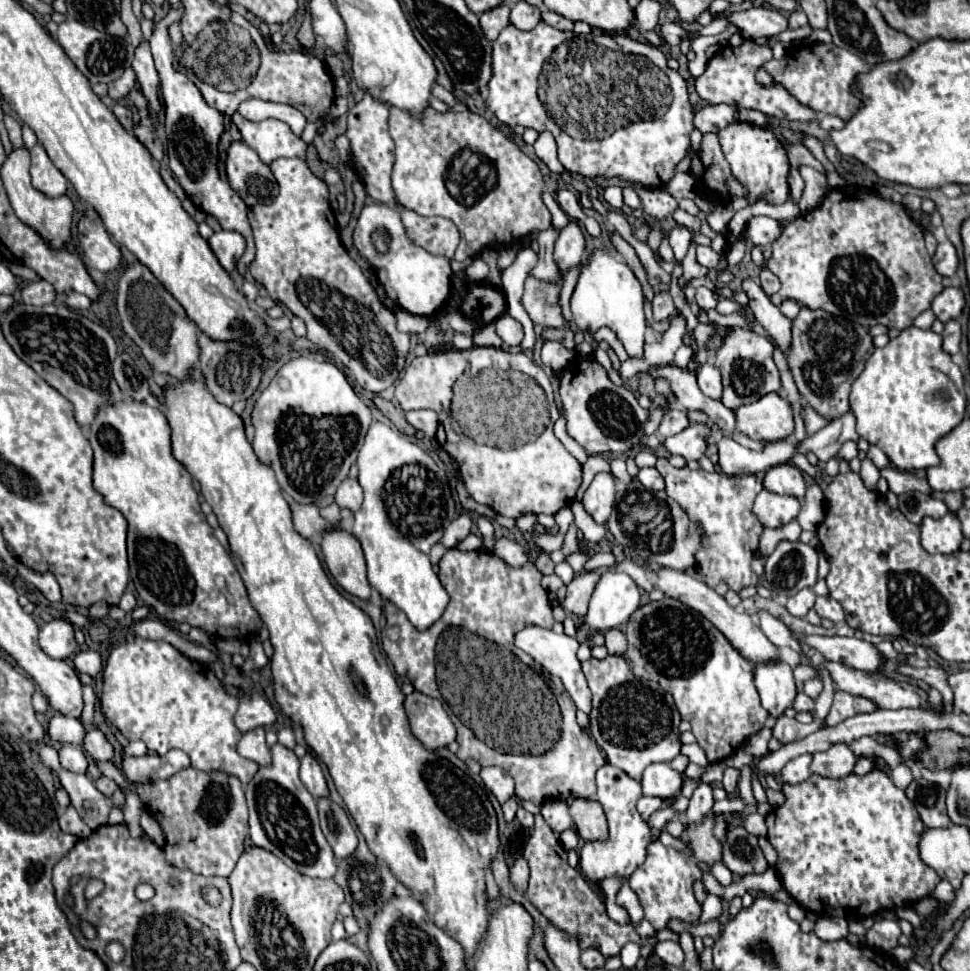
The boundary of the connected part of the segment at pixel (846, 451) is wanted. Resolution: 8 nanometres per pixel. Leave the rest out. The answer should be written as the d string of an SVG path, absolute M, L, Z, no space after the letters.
M846 441L846 443L838 449L838 453L836 453L836 461L850 461L850 459L854 459L854 457L858 457L856 441Z

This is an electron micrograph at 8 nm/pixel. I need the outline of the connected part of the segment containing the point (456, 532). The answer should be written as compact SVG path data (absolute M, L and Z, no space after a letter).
M460 515L458 519L454 519L444 529L440 545L444 545L444 547L456 547L470 531L472 531L472 519L470 519L470 515Z

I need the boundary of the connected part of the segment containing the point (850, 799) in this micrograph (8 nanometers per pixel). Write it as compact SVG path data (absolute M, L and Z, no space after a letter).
M872 769L862 777L848 775L844 779L810 775L810 779L800 785L782 785L782 791L786 795L784 805L766 817L768 841L772 833L772 845L778 851L776 869L782 885L804 909L814 913L816 899L820 899L834 909L844 909L848 919L860 921L880 909L910 907L914 901L928 897L940 881L938 873L924 865L918 855L924 825L912 801L908 801L906 793L898 789L884 771Z

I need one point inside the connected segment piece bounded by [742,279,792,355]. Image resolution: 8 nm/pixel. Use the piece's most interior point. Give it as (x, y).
(778, 326)

